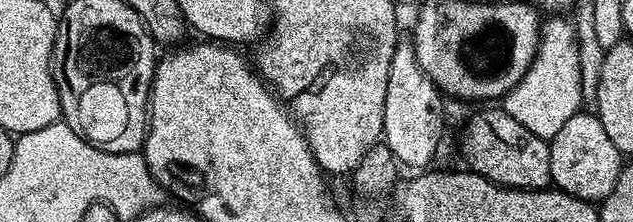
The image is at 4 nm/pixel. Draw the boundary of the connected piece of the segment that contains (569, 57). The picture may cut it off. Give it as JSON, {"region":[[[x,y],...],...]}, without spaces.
{"region":[[[550,16],[542,22],[542,36],[538,40],[538,51],[524,76],[514,85],[501,99],[500,106],[512,116],[512,120],[517,120],[519,124],[524,124],[528,132],[536,132],[536,136],[544,139],[551,139],[572,120],[572,116],[582,110],[581,100],[581,70],[580,52],[578,51],[577,32],[573,21],[566,16]]]}

